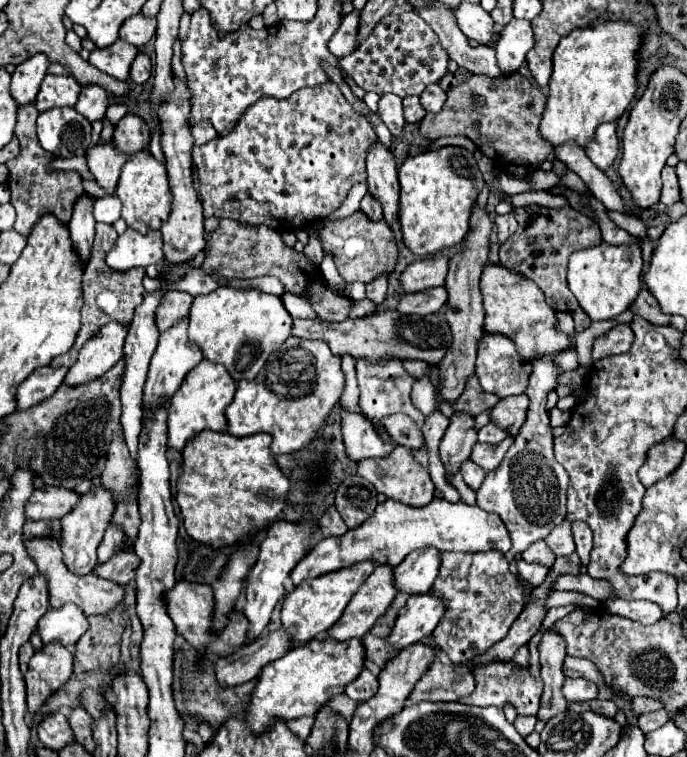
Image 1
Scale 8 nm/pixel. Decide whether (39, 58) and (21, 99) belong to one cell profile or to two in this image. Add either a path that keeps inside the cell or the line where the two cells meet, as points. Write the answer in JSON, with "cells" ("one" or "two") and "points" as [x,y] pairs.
{"cells":"one","points":[[31,70],[29,79],[20,90]]}

